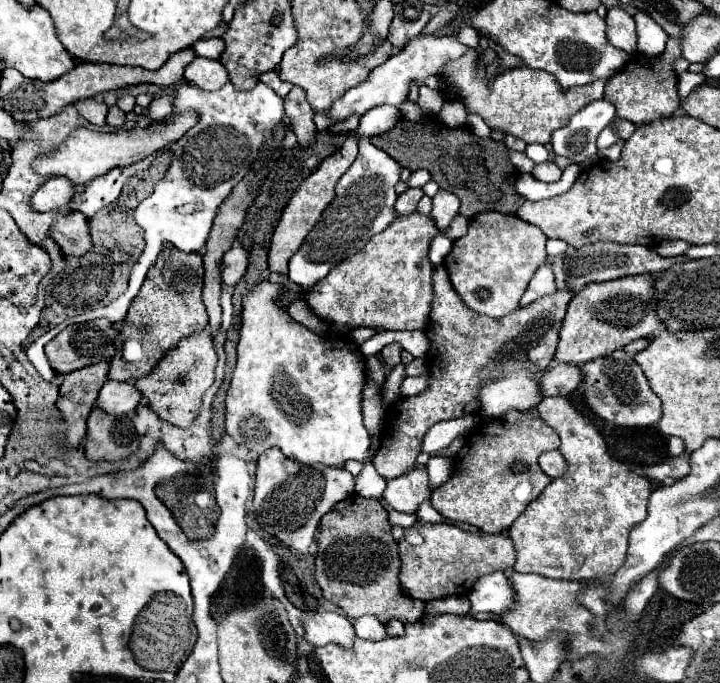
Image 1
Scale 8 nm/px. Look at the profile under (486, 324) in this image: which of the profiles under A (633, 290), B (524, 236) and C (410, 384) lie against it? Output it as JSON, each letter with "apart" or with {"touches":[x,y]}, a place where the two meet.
{"A":{"touches":[561,327]},"B":{"touches":[467,305]},"C":{"touches":[420,391]}}

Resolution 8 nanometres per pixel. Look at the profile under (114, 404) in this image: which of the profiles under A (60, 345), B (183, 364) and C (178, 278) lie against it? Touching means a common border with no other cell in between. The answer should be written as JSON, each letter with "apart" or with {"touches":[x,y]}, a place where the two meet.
{"A":"apart","B":{"touches":[138,389]},"C":{"touches":[121,381]}}

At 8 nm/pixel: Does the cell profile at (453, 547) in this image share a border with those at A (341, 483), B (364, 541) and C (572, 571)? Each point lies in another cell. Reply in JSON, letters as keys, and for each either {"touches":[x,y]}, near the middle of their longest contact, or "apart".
{"A":"apart","B":{"touches":[400,581]},"C":{"touches":[512,544]}}

